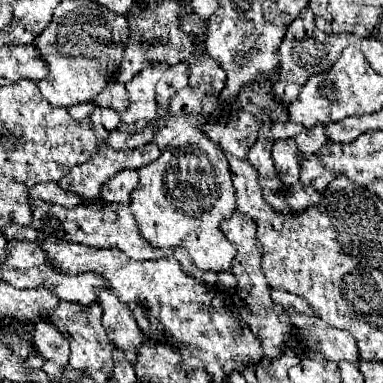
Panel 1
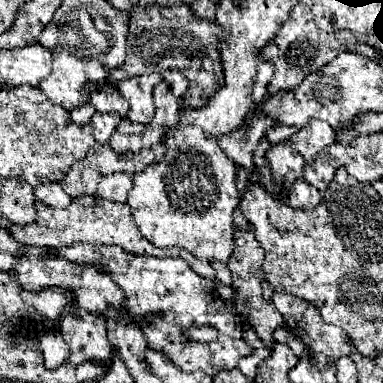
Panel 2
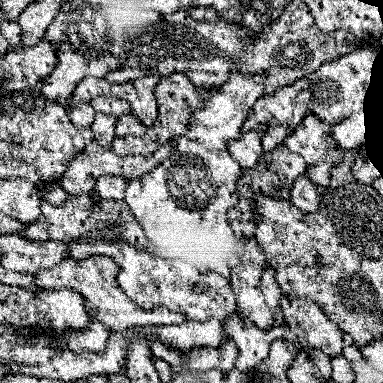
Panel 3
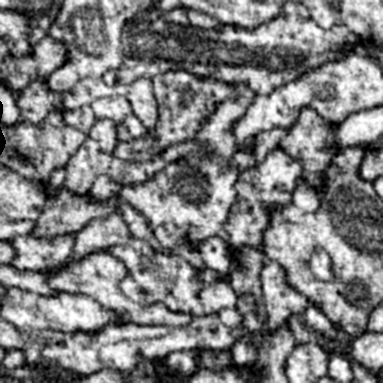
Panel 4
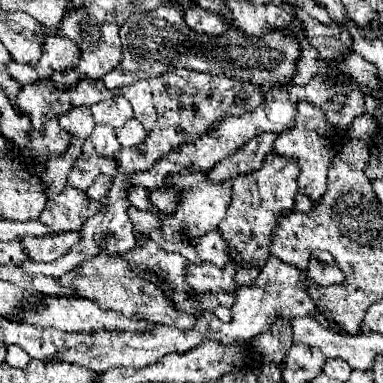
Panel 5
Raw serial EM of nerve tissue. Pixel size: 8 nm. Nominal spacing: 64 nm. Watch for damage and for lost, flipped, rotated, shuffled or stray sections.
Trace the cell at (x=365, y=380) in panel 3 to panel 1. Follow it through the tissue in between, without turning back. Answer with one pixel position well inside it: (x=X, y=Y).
(x=376, y=376)

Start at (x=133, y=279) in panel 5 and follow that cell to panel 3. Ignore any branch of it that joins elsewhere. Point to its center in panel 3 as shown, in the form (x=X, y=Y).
(x=96, y=279)

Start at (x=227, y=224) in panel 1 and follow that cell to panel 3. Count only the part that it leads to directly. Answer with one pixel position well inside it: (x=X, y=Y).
(x=248, y=262)

